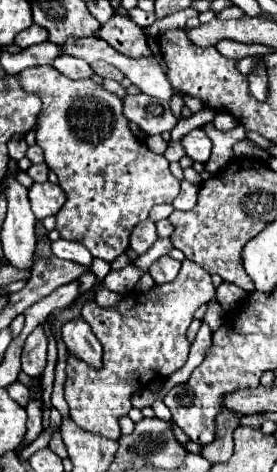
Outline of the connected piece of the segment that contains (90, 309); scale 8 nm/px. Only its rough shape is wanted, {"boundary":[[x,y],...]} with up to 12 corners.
{"boundary":[[186,259],[174,281],[110,309],[82,305],[102,369],[66,355],[64,399],[118,439],[130,397],[186,363],[186,329],[212,301]]}

